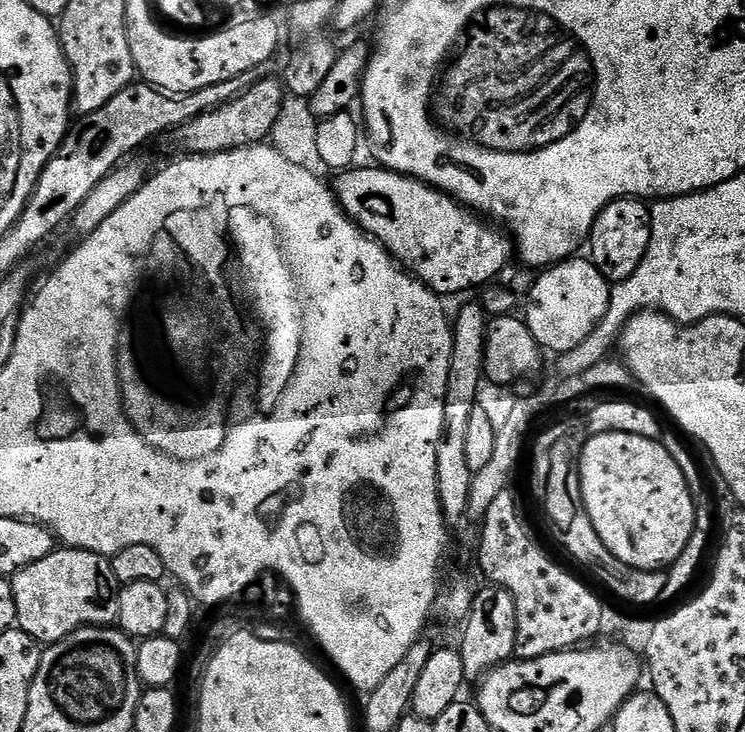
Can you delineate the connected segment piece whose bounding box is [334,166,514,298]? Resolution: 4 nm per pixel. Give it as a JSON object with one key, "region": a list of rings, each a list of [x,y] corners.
{"region":[[[353,166],[337,175],[340,177],[334,183],[334,191],[341,210],[360,231],[378,241],[401,268],[437,296],[447,298],[475,284],[487,286],[503,268],[509,267],[508,259],[513,259],[514,252],[505,233],[473,214],[459,200],[388,168],[360,167]]]}

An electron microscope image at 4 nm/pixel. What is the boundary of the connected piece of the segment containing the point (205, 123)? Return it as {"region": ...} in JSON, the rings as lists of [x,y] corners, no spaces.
{"region":[[[261,78],[238,98],[214,110],[203,112],[198,118],[175,129],[174,136],[180,139],[185,153],[198,156],[208,156],[212,152],[229,152],[242,146],[261,143],[274,126],[285,97],[286,89],[279,79]]]}

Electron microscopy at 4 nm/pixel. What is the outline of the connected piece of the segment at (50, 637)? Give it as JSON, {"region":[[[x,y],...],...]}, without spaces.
{"region":[[[57,547],[49,556],[26,566],[11,577],[16,607],[16,624],[41,646],[56,644],[74,630],[89,626],[112,626],[118,621],[120,588],[114,578],[109,557],[99,556],[81,548]]]}

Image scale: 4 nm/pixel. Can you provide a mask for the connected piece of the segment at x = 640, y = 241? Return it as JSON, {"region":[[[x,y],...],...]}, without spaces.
{"region":[[[625,198],[610,201],[598,214],[592,227],[590,237],[592,264],[610,282],[629,280],[634,274],[634,270],[638,270],[642,258],[646,258],[651,233],[652,209],[643,199]]]}

